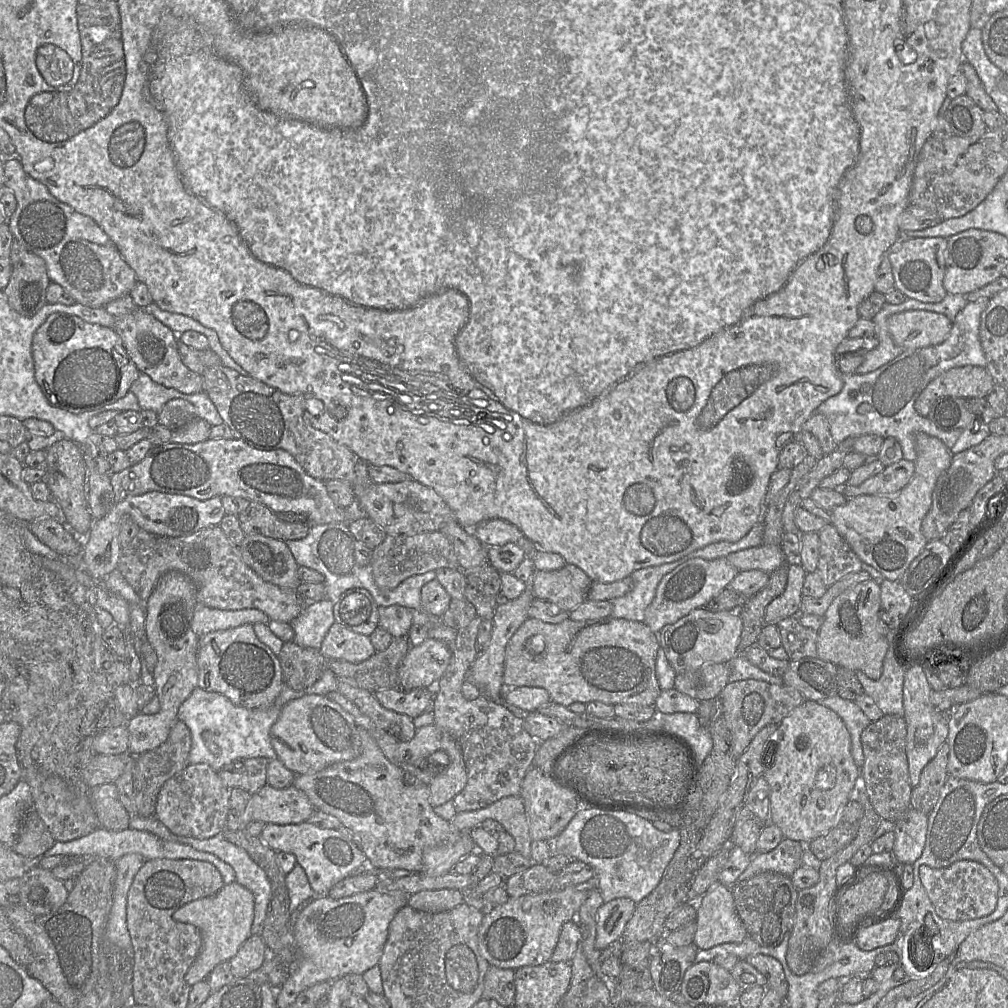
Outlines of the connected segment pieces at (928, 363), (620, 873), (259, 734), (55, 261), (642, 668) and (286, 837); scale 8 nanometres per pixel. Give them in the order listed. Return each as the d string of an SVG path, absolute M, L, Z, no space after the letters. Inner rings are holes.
M989 298L968 301L957 314L952 323L948 337L940 344L924 348L904 350L898 357L865 374L843 375L841 391L825 400L816 410L823 415L830 428L830 433L836 444L848 437L874 434L882 438L893 437L902 447L903 458L915 461L915 435L924 432L940 439L953 454L959 453L981 443L990 433L988 424L980 419L974 421L973 429L943 430L938 428L927 417L920 415L914 403L927 384L939 374L956 367L967 365L986 368L986 358L980 338L981 315L987 308ZM862 403L868 403L870 409L866 414L859 414L857 408Z
M582 805L566 828L554 839L547 841L552 855L565 855L589 865L594 870L596 888L604 903L617 898L629 898L636 904L649 895L659 884L664 871L680 843L678 828L663 832L637 812L605 811Z
M327 669L311 687L297 691L284 684L279 696L270 707L248 709L234 705L222 694L197 687L178 709L178 719L184 722L191 732L188 765L208 764L218 772L227 764L239 759L256 757L277 759L271 743L270 729L277 720L281 709L292 700L312 694L326 696L330 692L337 691L337 688L337 677Z
M19 159L4 162L4 177L4 187L13 191L17 201L15 212L7 219L9 229L21 245L44 260L51 282L59 284L77 303L91 308L104 308L110 302L129 295L137 282L136 274L122 258L113 241L92 218L76 212L52 196L46 186L24 171Z
M608 616L575 621L570 618L550 624L527 618L509 640L505 650L503 683L506 689L540 687L548 691L551 701L568 707L575 702L654 706L661 693L656 676L656 658L660 647L657 634L645 622Z
M306 821L299 824L265 824L260 838L276 852L292 853L296 862L304 869L315 895L327 895L339 881L354 874L356 869L367 864L360 848L338 829L322 829Z

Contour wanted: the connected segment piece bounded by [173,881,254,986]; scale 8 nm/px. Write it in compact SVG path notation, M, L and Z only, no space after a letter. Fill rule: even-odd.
M236 881L225 884L213 896L189 902L173 914L173 918L182 923L197 927L202 936L202 949L186 973L189 986L205 981L211 971L220 963L230 961L241 945L252 936L251 927L254 919L254 896L250 890Z

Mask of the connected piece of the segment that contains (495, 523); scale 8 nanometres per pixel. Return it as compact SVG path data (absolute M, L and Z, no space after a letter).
M501 519L483 521L472 532L487 548L503 546L507 543L520 546L520 538L524 536L516 526Z

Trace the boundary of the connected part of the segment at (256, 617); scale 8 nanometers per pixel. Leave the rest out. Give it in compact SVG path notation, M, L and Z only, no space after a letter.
M198 604L194 611L191 628L198 638L211 632L227 630L244 624L269 622L270 618L257 609L220 610Z

